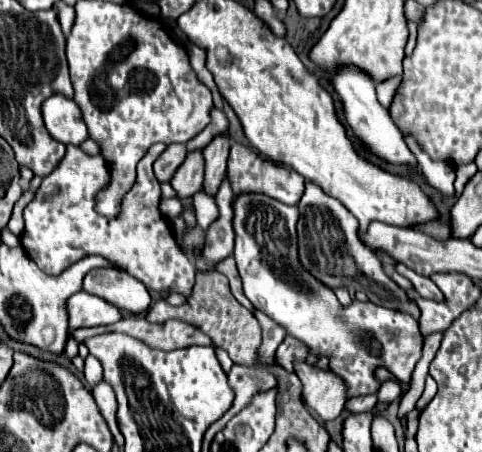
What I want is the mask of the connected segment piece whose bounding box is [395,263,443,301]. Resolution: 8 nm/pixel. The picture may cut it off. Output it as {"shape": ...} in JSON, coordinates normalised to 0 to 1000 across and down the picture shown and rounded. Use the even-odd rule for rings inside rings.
{"shape":[[[828,582],[824,591],[824,604],[832,604],[836,613],[844,613],[853,626],[857,626],[857,635],[861,635],[861,644],[878,657],[878,662],[898,662],[898,666],[911,666],[919,653],[915,653],[915,644],[907,639],[907,631],[890,617],[890,613],[873,613],[869,604],[861,604],[857,595],[849,595],[844,586],[836,586],[836,582]]]}

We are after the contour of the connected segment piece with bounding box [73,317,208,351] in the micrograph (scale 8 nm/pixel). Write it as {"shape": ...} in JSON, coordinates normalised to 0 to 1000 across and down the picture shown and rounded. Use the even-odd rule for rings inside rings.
{"shape":[[[255,701],[251,715],[218,719],[218,723],[189,723],[189,728],[156,728],[151,746],[160,754],[176,754],[185,746],[247,732],[259,741],[272,741],[297,759],[305,759],[317,772],[334,777],[359,777],[371,768],[396,768],[432,759],[432,743],[417,737],[409,723],[380,715],[380,710],[342,710],[334,715],[309,715],[301,701]]]}

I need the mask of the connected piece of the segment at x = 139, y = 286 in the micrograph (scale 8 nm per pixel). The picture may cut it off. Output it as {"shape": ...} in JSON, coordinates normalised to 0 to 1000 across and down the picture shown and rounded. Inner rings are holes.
{"shape":[[[189,595],[172,617],[172,639],[189,653],[214,657],[251,688],[297,692],[313,675],[305,635],[247,595]]]}

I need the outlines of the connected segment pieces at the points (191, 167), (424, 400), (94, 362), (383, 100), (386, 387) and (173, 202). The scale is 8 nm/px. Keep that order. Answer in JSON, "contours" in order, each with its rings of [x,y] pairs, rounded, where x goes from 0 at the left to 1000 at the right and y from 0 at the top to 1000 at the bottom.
{"contours":[[[[396,334],[376,369],[363,378],[363,392],[355,396],[359,418],[367,423],[371,440],[392,440],[409,427],[409,418],[421,414],[421,387],[425,387],[425,352],[421,334]]],[[[886,832],[882,843],[882,861],[869,887],[863,892],[863,903],[871,909],[878,907],[886,894],[898,883],[907,869],[907,847],[894,832]]],[[[191,785],[178,790],[172,825],[180,850],[189,856],[197,854],[214,838],[214,814],[210,803]]],[[[830,168],[811,170],[811,175],[799,175],[790,184],[782,184],[782,219],[795,237],[807,237],[824,210],[824,197],[832,188],[834,173]]],[[[795,843],[790,847],[790,861],[786,861],[786,869],[782,869],[782,878],[790,883],[790,887],[820,887],[824,878],[832,872],[832,858],[817,843]]],[[[336,438],[330,449],[330,462],[351,482],[369,480],[378,469],[378,451],[369,440],[363,438]]]]}

